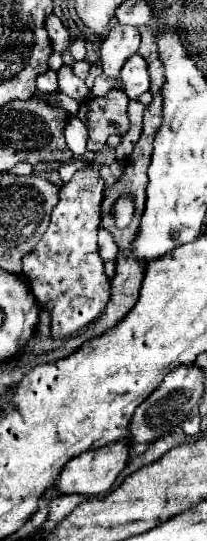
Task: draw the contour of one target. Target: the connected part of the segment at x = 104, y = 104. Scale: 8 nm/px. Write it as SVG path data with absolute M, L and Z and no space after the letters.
M111 89L105 97L89 97L79 105L77 117L89 129L87 149L101 153L109 135L125 135L129 131L127 115L129 97L121 89Z

